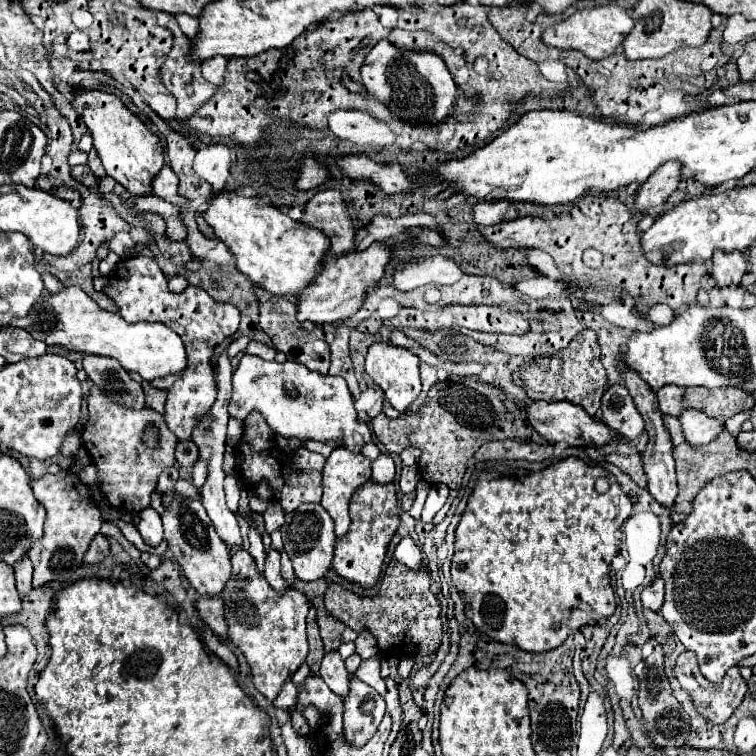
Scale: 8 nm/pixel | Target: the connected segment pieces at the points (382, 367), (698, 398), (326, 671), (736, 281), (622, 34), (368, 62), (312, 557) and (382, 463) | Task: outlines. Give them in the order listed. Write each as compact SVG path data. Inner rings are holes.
M378 342L372 344L368 348L366 354L366 374L372 378L374 384L378 384L386 396L386 400L398 410L398 412L408 412L410 404L418 398L420 390L422 390L422 382L420 382L420 372L418 372L418 356L414 356L412 352L408 352L406 348L398 348L386 342Z
M692 386L692 388L686 388L684 400L688 408L702 410L708 416L722 416L722 420L730 418L736 412L750 410L754 406L752 394L738 386L726 386L718 390Z
M338 650L324 654L322 666L320 666L320 676L330 686L332 692L336 692L342 698L346 696L346 692L348 692L348 672L346 672L344 660L338 654Z
M714 252L710 276L716 282L716 288L740 286L744 274L746 274L746 260L742 258L742 252L730 252L730 254Z
M608 4L608 6L576 10L562 24L556 24L556 26L548 28L542 34L542 40L548 46L560 48L560 50L570 50L572 48L572 50L582 52L590 60L602 60L602 58L608 58L608 56L612 56L614 52L620 50L622 40L626 40L626 36L630 34L630 28L634 28L634 20L628 16L628 12L624 8L620 8L620 6Z
M380 40L366 56L360 72L366 94L386 104L392 114L400 116L400 120L414 126L442 124L456 106L458 86L454 84L454 78L442 56L436 52L404 50L388 40Z
M308 502L300 504L294 512L286 514L286 520L282 524L282 540L284 540L284 550L288 552L294 572L300 580L318 580L326 574L326 570L332 564L334 556L334 524L330 516L324 512L324 508L318 502Z
M380 454L380 458L372 462L372 466L372 478L376 480L376 484L388 484L390 480L394 480L394 460L388 454Z

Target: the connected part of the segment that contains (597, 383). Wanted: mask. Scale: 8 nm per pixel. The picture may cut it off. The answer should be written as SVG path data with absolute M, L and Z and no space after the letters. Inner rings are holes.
M586 330L578 334L568 348L560 350L554 356L538 356L532 362L520 366L520 380L522 388L532 400L566 400L572 404L582 406L590 416L596 416L600 410L600 398L606 392L606 372L600 364L600 346L596 342L596 334L592 330Z

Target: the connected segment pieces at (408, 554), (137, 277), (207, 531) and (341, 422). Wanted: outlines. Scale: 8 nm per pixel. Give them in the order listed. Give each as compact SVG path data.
M410 536L400 540L400 544L394 550L394 558L398 562L406 564L408 568L418 568L422 564L422 552L420 552L420 548L414 544L414 540Z
M134 256L122 260L110 276L110 286L104 290L120 308L120 316L128 322L164 322L172 328L186 346L188 352L188 368L182 374L170 374L166 378L152 380L154 388L166 388L166 408L164 420L168 428L176 434L180 442L190 440L190 432L194 432L194 424L202 420L202 416L210 410L216 400L216 382L214 370L210 364L214 346L220 344L224 338L232 336L240 324L240 312L232 304L222 304L210 298L204 290L196 286L188 286L184 292L174 294L166 286L166 276L158 268L154 258Z
M168 468L160 474L158 478L158 492L160 496L172 496L172 502L168 506L164 506L164 514L162 514L162 522L164 522L164 540L168 542L168 550L172 552L172 556L178 560L178 564L182 566L184 576L190 580L190 584L200 592L200 594L220 594L226 580L232 574L232 566L230 566L230 554L226 544L222 544L222 540L218 540L218 534L214 532L214 526L206 514L206 510L202 508L202 498L186 498L182 496L174 486L178 482L178 470L176 468Z
M246 354L232 376L232 397L228 412L238 422L244 422L248 414L258 412L274 434L284 438L334 442L342 448L360 454L362 448L372 442L372 434L358 418L354 398L346 380L340 376L320 374L304 368L298 362L266 362L258 356Z

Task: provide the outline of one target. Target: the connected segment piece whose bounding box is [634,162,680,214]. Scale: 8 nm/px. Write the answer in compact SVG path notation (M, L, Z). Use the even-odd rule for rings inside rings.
M666 162L658 168L646 184L642 184L634 196L634 208L640 214L646 214L650 208L658 208L666 202L666 198L678 188L680 168L678 162Z

